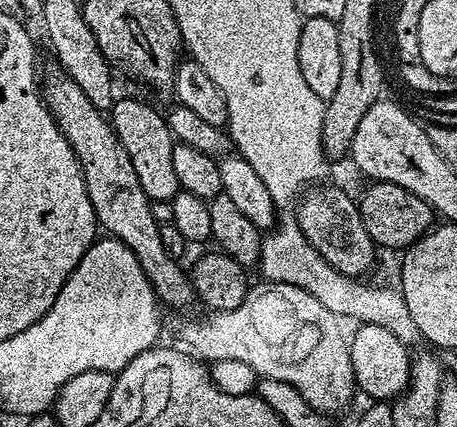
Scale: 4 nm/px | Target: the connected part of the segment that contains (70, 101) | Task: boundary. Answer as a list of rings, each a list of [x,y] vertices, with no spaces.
[[[59,64],[51,65],[46,73],[44,70],[39,81],[41,96],[45,98],[45,105],[59,131],[79,159],[98,226],[108,236],[119,238],[124,245],[131,247],[131,251],[135,251],[135,259],[139,259],[139,267],[143,267],[162,306],[185,309],[189,304],[194,304],[195,294],[190,274],[186,266],[185,269],[181,266],[182,262],[178,258],[167,255],[167,247],[163,247],[161,238],[161,226],[151,215],[149,196],[135,176],[135,167],[127,156],[127,147],[119,143],[119,135],[113,130],[112,120],[97,109],[95,103],[87,99],[87,95],[83,95],[79,83],[75,83],[75,79],[71,79],[71,75],[65,73]]]

